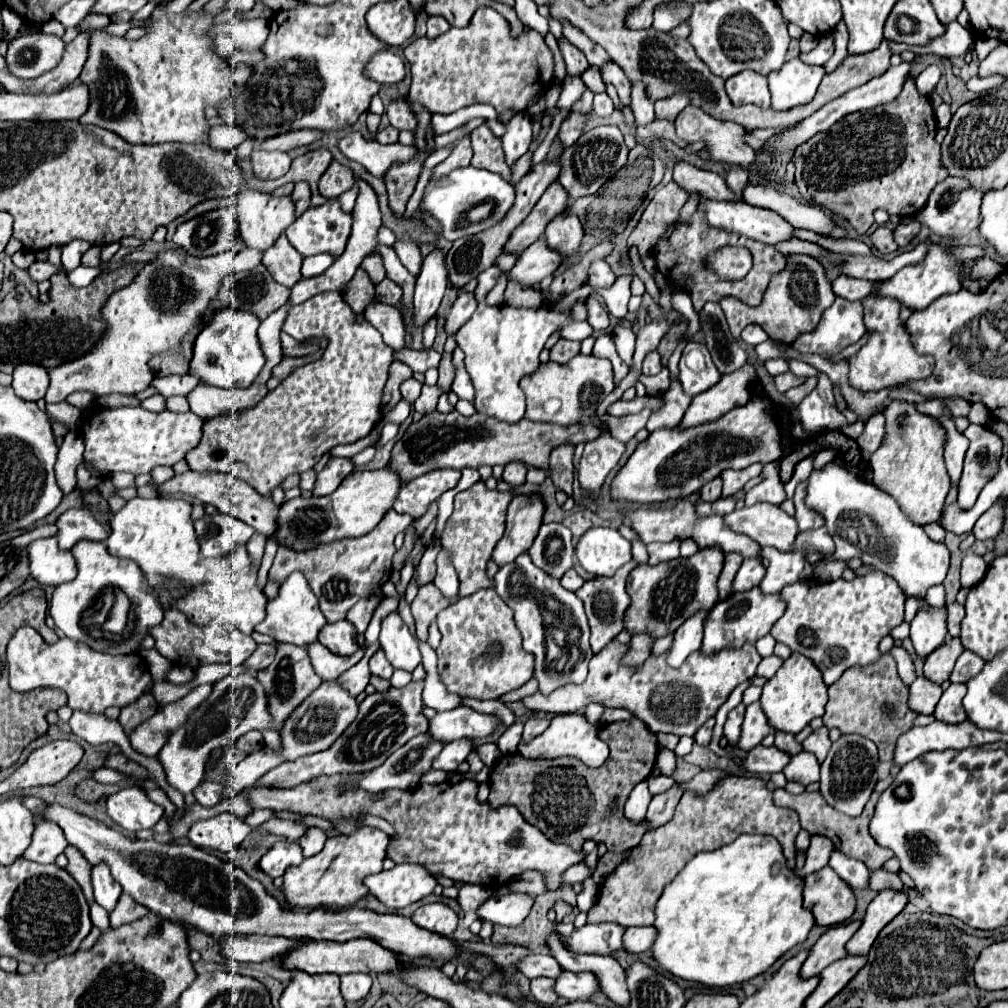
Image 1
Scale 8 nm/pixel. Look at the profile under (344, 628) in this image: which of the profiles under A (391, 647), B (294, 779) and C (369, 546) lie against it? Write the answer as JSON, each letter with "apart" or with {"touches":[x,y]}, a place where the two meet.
{"A":"apart","B":"apart","C":{"touches":[336,622]}}

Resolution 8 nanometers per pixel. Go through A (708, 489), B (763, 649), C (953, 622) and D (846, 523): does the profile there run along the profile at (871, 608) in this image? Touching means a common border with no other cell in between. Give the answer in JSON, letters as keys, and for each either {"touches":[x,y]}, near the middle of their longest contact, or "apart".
{"A":"apart","B":{"touches":[773,637]},"C":"apart","D":{"touches":[894,581]}}

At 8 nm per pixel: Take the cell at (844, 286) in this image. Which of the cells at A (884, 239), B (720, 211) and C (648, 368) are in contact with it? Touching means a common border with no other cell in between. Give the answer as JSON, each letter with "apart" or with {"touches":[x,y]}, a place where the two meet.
{"A":"apart","B":"apart","C":"apart"}

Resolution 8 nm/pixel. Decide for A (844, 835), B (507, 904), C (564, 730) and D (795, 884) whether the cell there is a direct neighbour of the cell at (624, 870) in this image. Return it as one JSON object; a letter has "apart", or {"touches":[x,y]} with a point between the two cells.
{"A":{"touches":[787,807]},"B":"apart","C":"apart","D":{"touches":[716,849]}}

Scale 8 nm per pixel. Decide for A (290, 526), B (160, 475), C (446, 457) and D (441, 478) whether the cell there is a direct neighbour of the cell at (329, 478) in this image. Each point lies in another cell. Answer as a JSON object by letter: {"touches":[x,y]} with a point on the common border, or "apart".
{"A":{"touches":[336,487]},"B":"apart","C":"apart","D":"apart"}

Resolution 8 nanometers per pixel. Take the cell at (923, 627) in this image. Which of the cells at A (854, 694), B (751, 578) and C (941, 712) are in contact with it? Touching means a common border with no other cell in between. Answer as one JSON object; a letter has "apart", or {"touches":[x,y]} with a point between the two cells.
{"A":"apart","B":"apart","C":"apart"}

